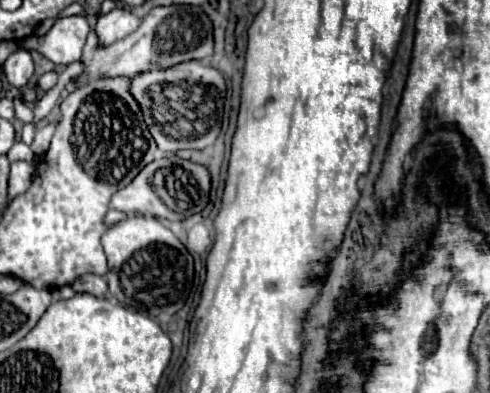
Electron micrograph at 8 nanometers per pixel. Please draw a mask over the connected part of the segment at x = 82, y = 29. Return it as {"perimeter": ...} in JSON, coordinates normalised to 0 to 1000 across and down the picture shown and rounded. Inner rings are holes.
{"perimeter":[[[171,41],[122,46],[110,56],[98,87],[61,92],[45,107],[45,117],[57,127],[78,127],[110,163],[139,168],[167,148],[180,81],[184,81],[184,66]]]}

